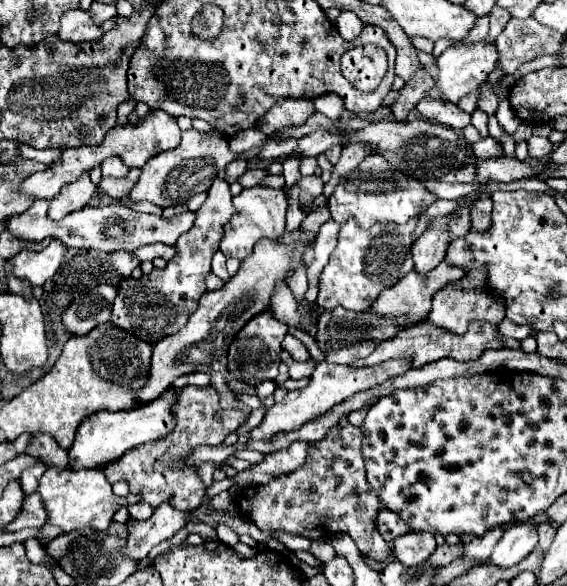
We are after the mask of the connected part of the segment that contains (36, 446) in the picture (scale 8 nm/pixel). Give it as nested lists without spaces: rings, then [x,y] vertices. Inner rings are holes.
[[[34,433],[32,443],[28,443],[26,453],[32,457],[38,457],[42,461],[46,461],[48,465],[56,465],[56,467],[66,467],[68,465],[68,453],[54,441],[52,435],[46,433]]]

